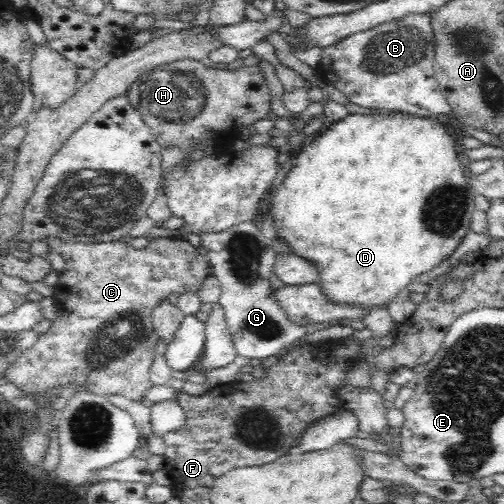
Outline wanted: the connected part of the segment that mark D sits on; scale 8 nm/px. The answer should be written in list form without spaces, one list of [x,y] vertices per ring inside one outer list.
[[[394,112],[370,115],[349,113],[345,118],[333,122],[319,136],[312,137],[293,157],[293,167],[284,177],[284,182],[278,186],[272,198],[265,198],[260,219],[267,218],[264,213],[270,214],[272,228],[276,232],[275,238],[282,238],[292,250],[292,255],[302,258],[313,268],[318,268],[314,285],[325,296],[325,302],[330,306],[349,306],[350,310],[366,310],[367,313],[384,310],[398,294],[407,291],[408,284],[447,261],[471,230],[470,218],[476,209],[474,194],[468,188],[466,170],[458,158],[457,144],[458,141],[450,131],[434,117],[414,117]]]

